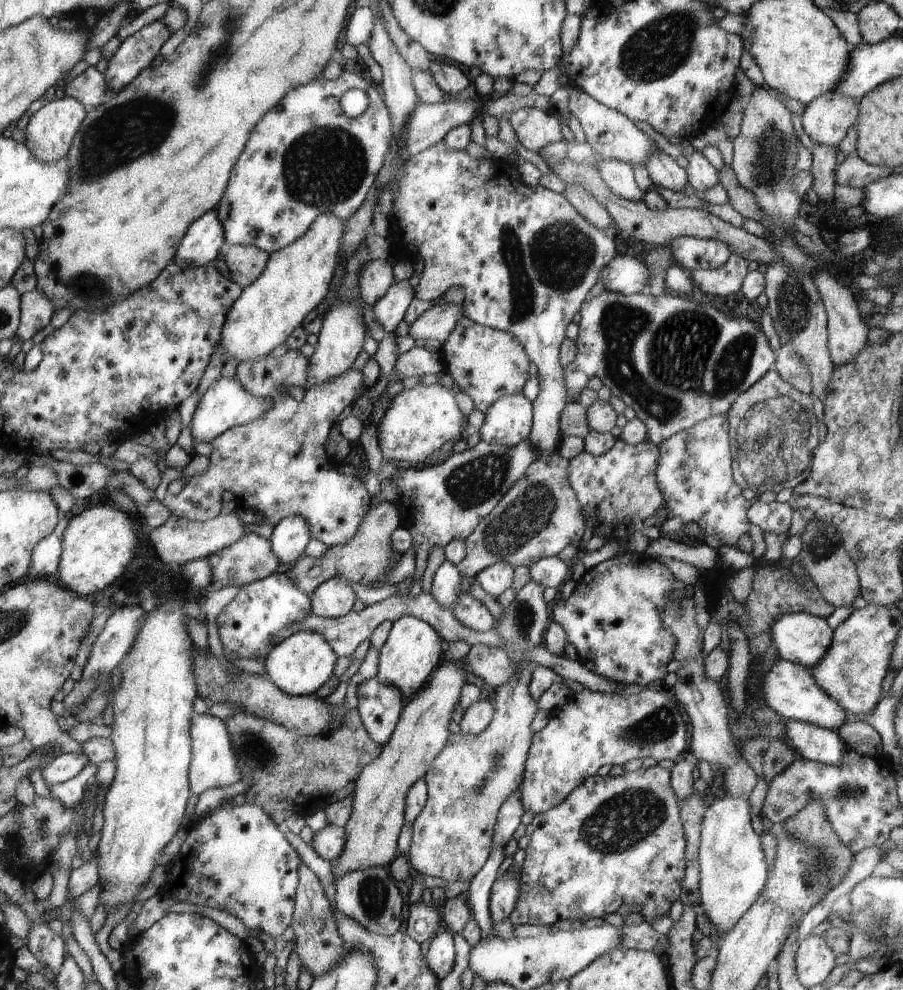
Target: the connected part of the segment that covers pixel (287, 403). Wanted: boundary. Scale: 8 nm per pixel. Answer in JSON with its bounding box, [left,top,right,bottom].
[153,349,372,547]

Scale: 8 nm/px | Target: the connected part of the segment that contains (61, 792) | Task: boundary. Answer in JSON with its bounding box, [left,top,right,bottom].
[48,763,97,807]

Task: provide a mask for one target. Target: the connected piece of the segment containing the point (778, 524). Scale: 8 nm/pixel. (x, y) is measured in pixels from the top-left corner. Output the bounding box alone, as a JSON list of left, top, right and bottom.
[748,498,792,534]

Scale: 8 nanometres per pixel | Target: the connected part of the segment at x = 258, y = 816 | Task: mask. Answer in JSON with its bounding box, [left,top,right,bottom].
[158,801,301,938]

